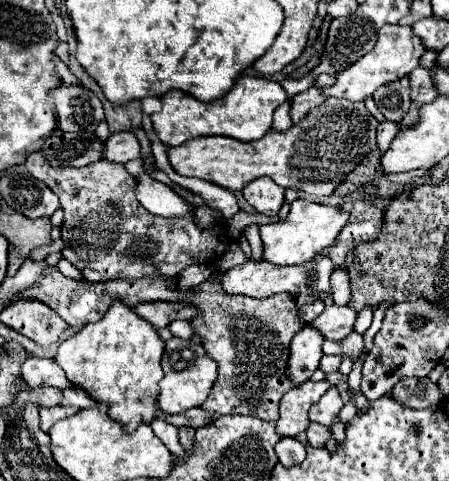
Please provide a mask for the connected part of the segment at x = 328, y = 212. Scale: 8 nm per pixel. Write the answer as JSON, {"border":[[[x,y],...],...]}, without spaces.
{"border":[[[299,198],[291,204],[291,212],[285,220],[261,226],[261,240],[265,244],[263,258],[273,264],[281,264],[281,266],[303,264],[303,262],[311,260],[313,256],[317,256],[323,248],[333,244],[333,240],[337,238],[337,232],[341,232],[343,224],[345,224],[345,220],[349,220],[349,214],[343,212],[341,208]]]}

